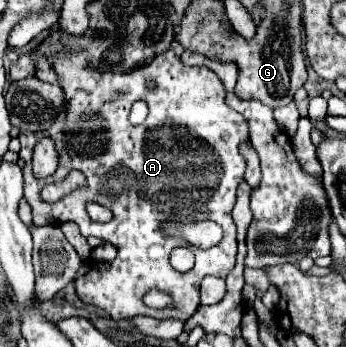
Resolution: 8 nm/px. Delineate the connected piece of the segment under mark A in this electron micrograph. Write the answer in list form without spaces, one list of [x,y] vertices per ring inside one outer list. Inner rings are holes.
[[[169,49],[163,55],[155,57],[149,65],[143,65],[131,73],[97,73],[89,69],[85,53],[75,53],[71,57],[51,57],[49,63],[61,77],[61,87],[65,91],[65,111],[59,113],[55,119],[53,127],[43,131],[45,137],[53,137],[57,143],[57,151],[61,153],[59,157],[59,167],[55,175],[49,179],[33,179],[31,173],[31,153],[35,143],[41,139],[41,131],[31,133],[31,131],[21,131],[19,141],[21,141],[21,151],[19,157],[25,159],[23,167],[23,177],[25,177],[25,199],[33,209],[33,223],[35,225],[45,225],[45,223],[65,223],[65,221],[75,221],[81,229],[81,235],[89,237],[95,235],[107,243],[113,243],[117,247],[117,257],[111,263],[101,263],[101,261],[85,261],[75,277],[75,287],[77,295],[81,301],[91,303],[101,307],[113,321],[119,319],[133,319],[137,315],[149,315],[155,319],[167,319],[167,317],[177,317],[181,321],[187,321],[199,303],[199,283],[207,275],[215,277],[227,277],[227,273],[235,265],[235,255],[237,255],[237,241],[235,241],[235,225],[231,219],[231,209],[235,205],[235,191],[237,185],[243,179],[247,161],[241,153],[241,145],[247,143],[251,145],[249,139],[249,123],[245,121],[243,115],[233,111],[225,103],[225,87],[221,79],[207,67],[185,67],[179,57]],[[147,81],[153,81],[153,87],[147,87]],[[135,101],[145,101],[149,107],[149,115],[145,123],[141,125],[131,125],[129,123],[129,111]],[[85,121],[97,121],[97,129],[85,129]],[[71,169],[79,169],[85,173],[89,187],[79,189],[57,203],[47,203],[41,199],[41,189],[49,183],[61,181]],[[115,177],[131,177],[127,183],[127,189],[121,193],[109,193],[111,179]],[[87,203],[103,203],[113,211],[113,219],[109,223],[95,223],[87,215]],[[199,219],[211,219],[217,225],[223,227],[223,239],[215,249],[209,251],[193,251],[195,253],[195,267],[187,273],[179,273],[169,265],[169,253],[175,247],[189,247],[185,239],[175,239],[175,237],[165,237],[159,231],[161,221],[199,221]],[[149,289],[159,289],[167,293],[173,301],[171,307],[167,309],[151,309],[143,303],[143,297],[147,295]]]

